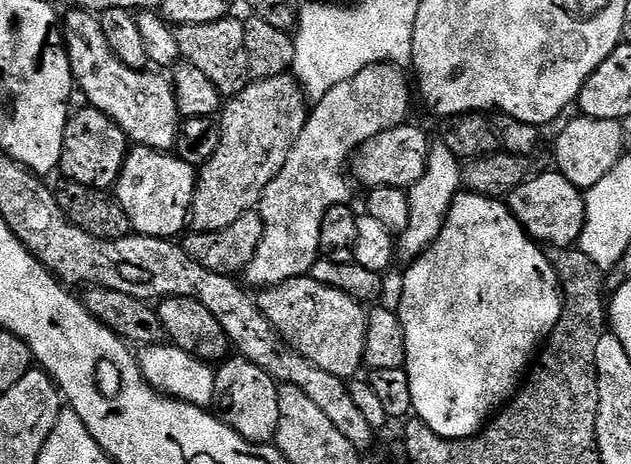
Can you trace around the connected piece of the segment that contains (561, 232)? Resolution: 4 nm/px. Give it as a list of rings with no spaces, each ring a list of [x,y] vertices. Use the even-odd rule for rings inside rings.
[[[558,172],[552,174],[540,174],[529,177],[518,188],[514,188],[511,194],[507,195],[506,201],[519,222],[524,226],[528,237],[537,244],[550,246],[575,247],[582,236],[584,227],[584,203],[585,191],[580,190],[566,176]]]

